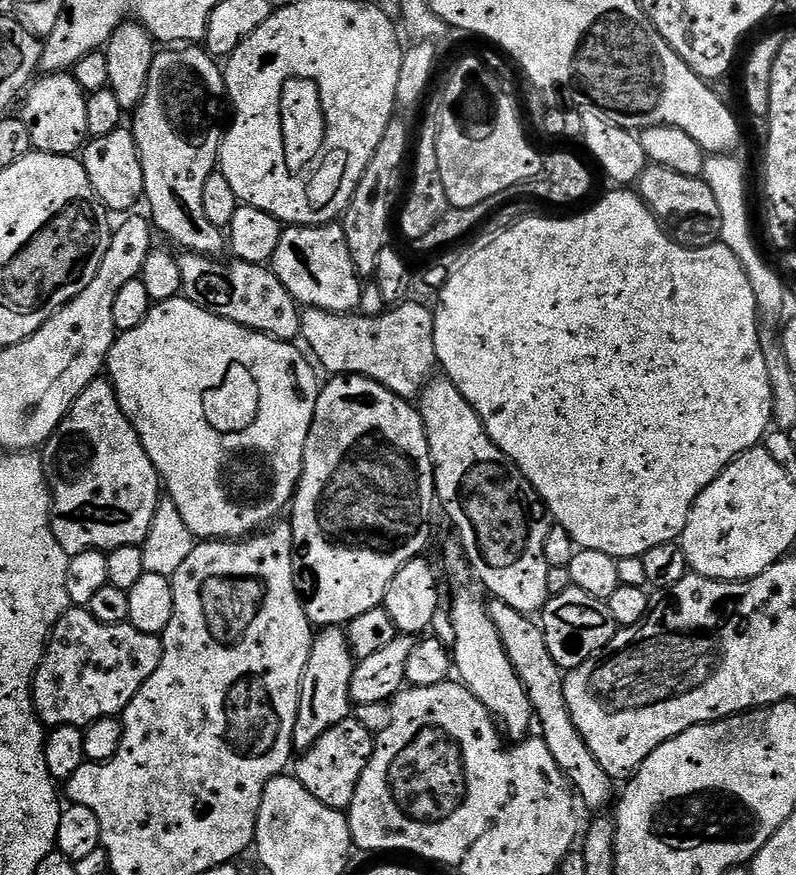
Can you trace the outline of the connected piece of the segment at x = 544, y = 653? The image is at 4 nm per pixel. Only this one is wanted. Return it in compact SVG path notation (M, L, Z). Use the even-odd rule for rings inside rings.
M493 599L488 604L488 613L492 615L494 626L506 646L506 654L528 692L535 719L538 721L538 732L540 728L539 735L546 742L550 754L554 754L554 762L558 762L579 803L583 807L585 804L586 807L593 808L593 813L603 813L607 809L604 807L613 803L614 780L606 774L606 770L602 770L602 766L598 766L598 758L590 754L590 746L586 746L582 734L578 734L578 726L574 726L570 718L564 693L565 673L556 665L554 658L550 658L550 650L546 650L544 629L535 619L506 606L501 600Z

